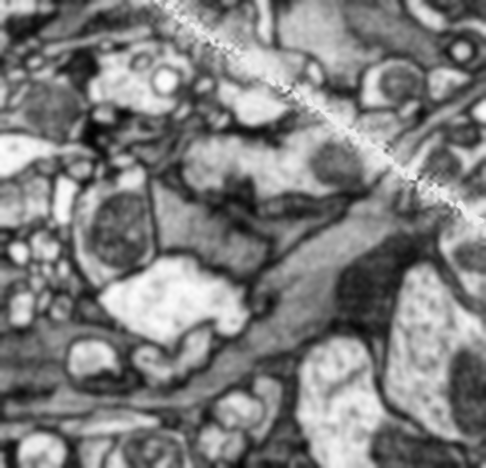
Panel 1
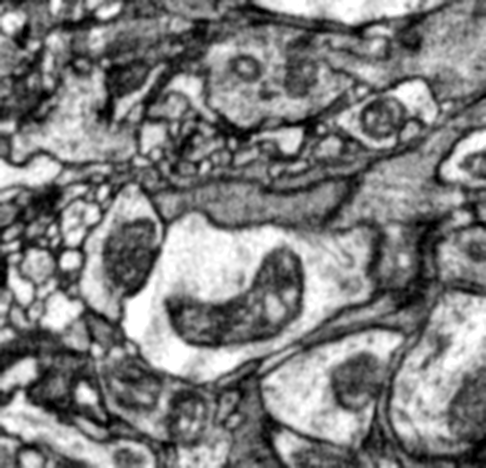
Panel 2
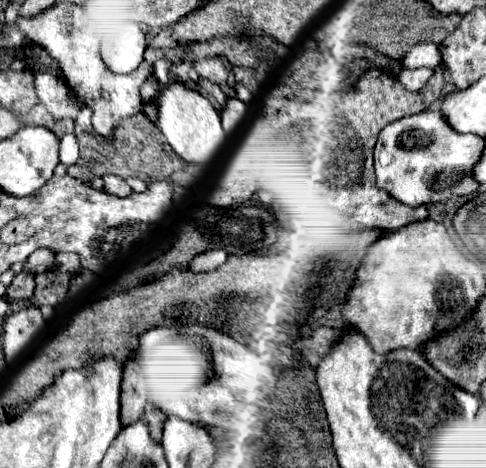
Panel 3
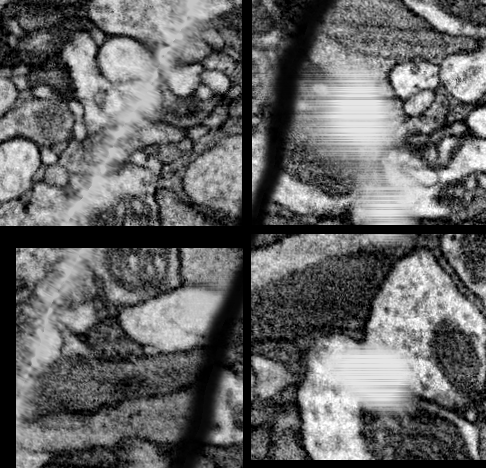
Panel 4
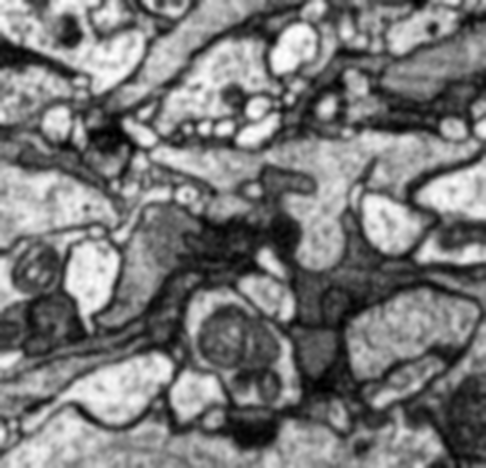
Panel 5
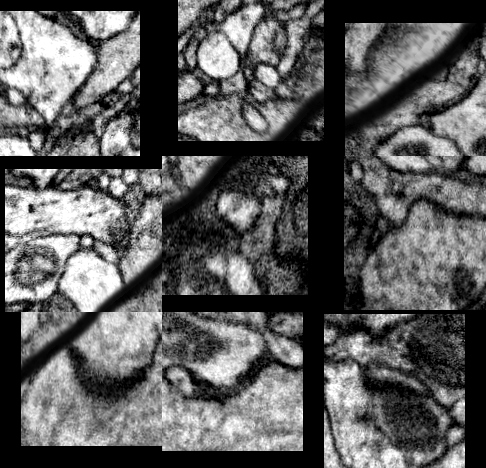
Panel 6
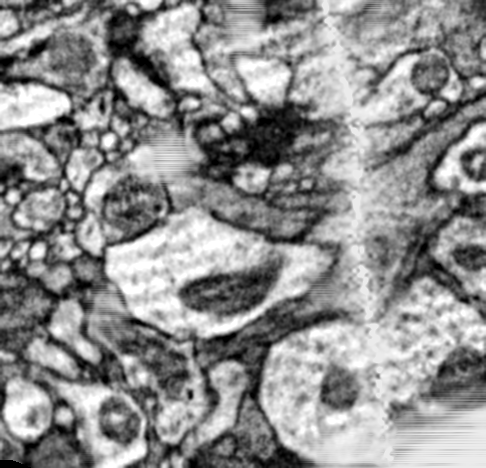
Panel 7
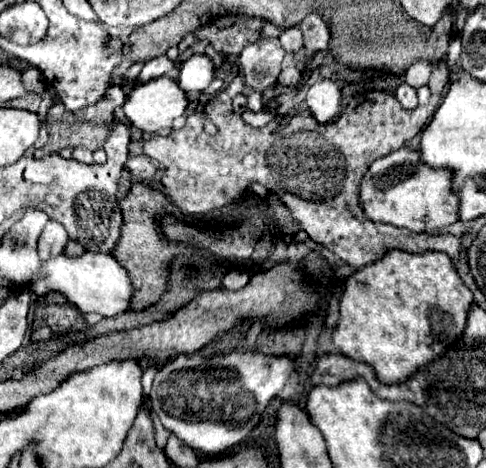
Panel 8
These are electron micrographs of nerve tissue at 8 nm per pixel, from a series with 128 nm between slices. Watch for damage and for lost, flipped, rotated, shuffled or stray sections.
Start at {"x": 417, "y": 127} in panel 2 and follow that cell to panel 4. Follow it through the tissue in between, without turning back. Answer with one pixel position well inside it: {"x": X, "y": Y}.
{"x": 415, "y": 107}

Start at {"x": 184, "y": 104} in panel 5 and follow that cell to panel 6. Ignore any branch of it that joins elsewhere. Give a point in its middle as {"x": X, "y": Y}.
{"x": 117, "y": 138}

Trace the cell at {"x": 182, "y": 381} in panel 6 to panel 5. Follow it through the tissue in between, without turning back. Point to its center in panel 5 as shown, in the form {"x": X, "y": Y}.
{"x": 216, "y": 418}

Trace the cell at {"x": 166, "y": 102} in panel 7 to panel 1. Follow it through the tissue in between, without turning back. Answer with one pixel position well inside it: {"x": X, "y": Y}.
{"x": 106, "y": 115}

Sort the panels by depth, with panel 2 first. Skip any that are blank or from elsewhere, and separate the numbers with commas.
2, 7, 1, 4, 3, 8, 6, 5

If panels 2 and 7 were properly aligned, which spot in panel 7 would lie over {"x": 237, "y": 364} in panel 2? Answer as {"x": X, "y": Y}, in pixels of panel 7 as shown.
{"x": 222, "y": 339}

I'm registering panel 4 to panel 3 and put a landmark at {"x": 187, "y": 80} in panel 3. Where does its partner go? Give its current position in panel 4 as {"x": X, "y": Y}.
{"x": 197, "y": 74}

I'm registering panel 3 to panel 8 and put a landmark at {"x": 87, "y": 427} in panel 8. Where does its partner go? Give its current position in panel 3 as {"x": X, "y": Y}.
{"x": 80, "y": 416}

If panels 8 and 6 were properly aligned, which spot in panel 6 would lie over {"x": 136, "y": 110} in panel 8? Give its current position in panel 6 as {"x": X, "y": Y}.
{"x": 129, "y": 126}

